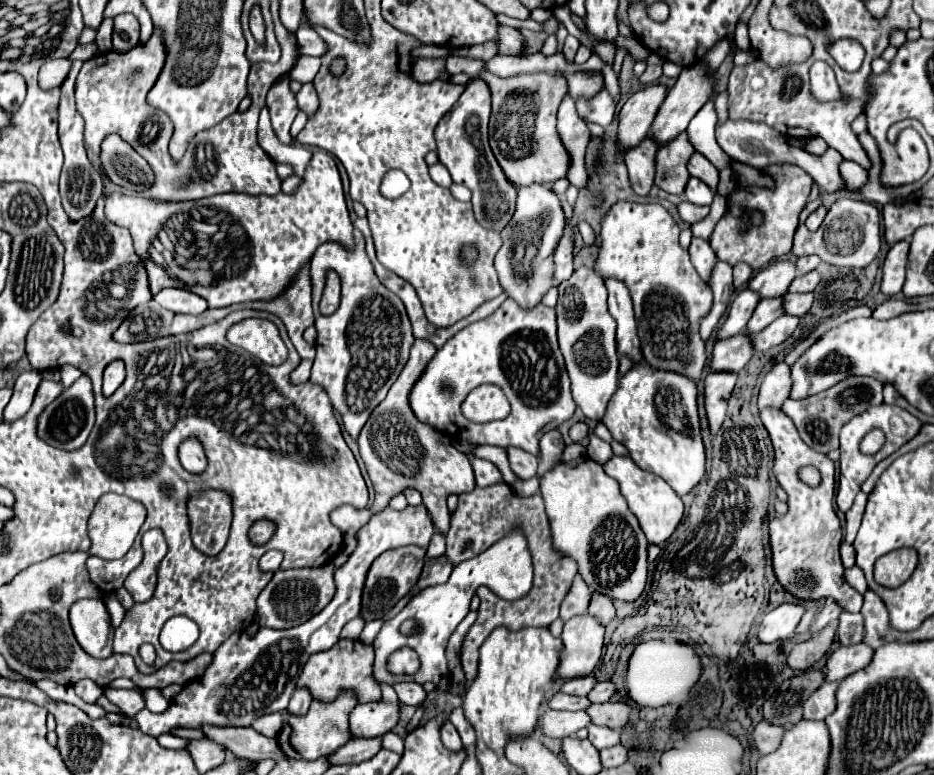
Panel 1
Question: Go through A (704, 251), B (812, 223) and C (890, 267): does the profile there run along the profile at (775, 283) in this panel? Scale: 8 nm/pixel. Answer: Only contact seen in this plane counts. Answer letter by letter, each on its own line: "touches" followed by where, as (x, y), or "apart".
A: apart
B: apart
C: apart

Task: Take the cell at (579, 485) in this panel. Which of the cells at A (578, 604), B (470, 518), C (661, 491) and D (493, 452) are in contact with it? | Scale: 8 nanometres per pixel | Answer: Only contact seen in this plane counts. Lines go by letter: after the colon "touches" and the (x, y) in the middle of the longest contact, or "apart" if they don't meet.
A: touches (585, 581)
B: touches (552, 536)
C: touches (626, 503)
D: apart

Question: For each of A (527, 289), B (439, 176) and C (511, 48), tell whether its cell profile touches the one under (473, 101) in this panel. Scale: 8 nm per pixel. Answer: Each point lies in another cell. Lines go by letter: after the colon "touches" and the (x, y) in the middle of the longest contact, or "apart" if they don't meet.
A: touches (513, 211)
B: touches (447, 170)
C: apart

